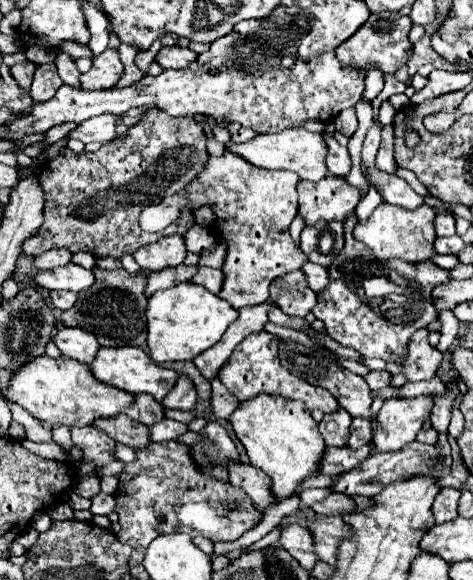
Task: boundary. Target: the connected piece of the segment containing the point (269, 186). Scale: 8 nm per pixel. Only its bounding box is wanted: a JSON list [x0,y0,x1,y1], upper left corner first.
[140,152,308,310]

